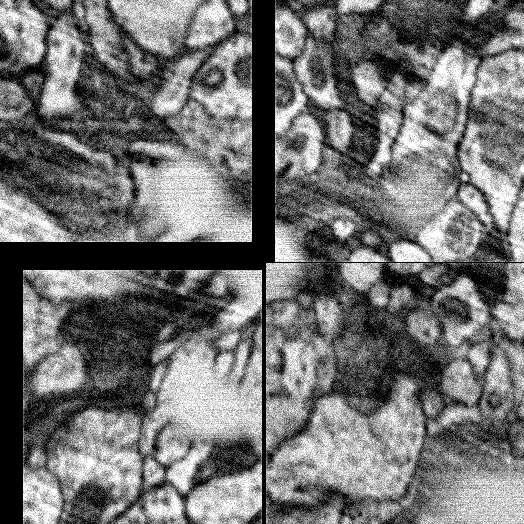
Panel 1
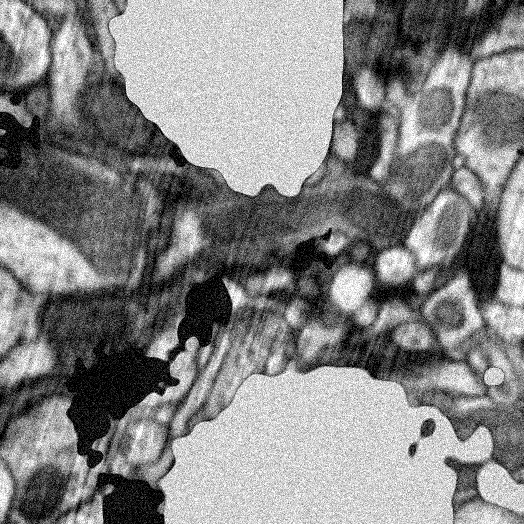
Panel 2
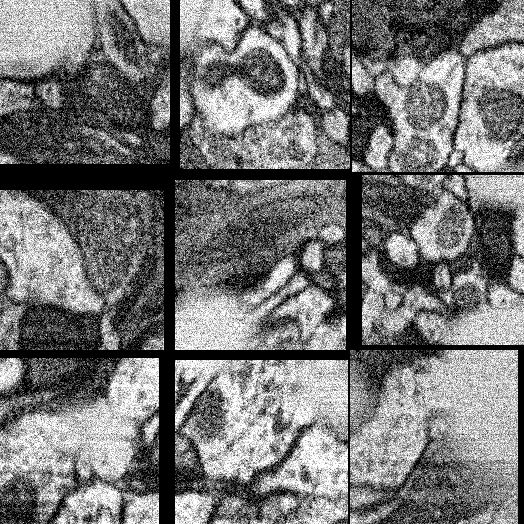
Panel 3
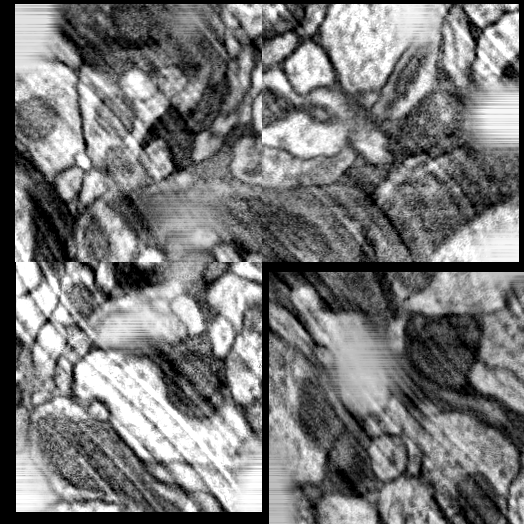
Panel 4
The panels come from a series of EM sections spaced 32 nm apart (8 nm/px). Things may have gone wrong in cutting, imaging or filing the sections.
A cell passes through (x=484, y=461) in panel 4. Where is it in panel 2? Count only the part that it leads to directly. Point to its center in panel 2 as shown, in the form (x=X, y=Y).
(x=58, y=448)

